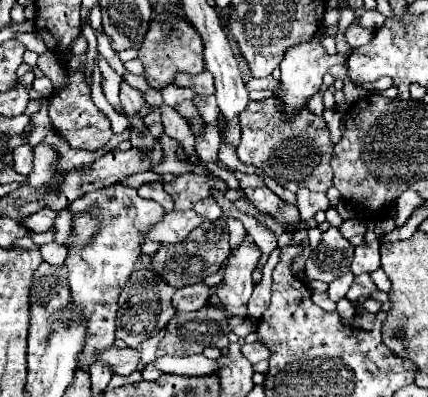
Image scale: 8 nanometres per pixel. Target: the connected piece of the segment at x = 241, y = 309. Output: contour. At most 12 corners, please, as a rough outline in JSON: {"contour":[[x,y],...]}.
{"contour":[[247,235],[221,265],[215,295],[231,315],[247,315],[251,271],[261,251]]}

